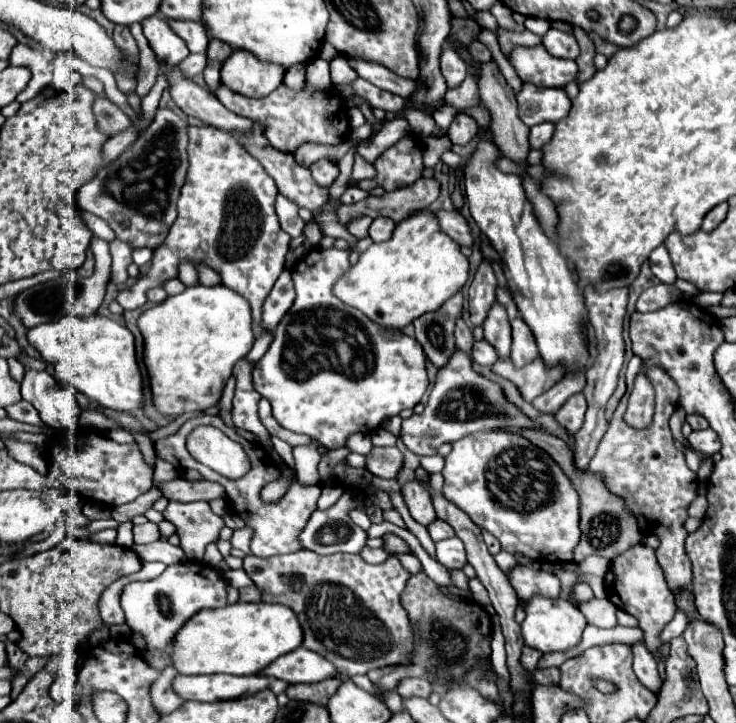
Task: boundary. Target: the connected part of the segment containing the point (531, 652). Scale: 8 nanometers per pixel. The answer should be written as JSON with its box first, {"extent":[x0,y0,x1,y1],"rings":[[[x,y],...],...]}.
{"extent":[520,647,542,669],"rings":[[[524,647],[522,649],[522,657],[520,657],[520,663],[522,663],[522,667],[524,669],[536,669],[536,663],[538,663],[538,659],[542,657],[542,653],[538,653],[536,649],[530,649],[530,647]]]}

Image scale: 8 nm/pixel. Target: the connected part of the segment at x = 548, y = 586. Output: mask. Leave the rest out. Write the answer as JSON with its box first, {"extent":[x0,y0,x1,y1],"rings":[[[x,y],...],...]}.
{"extent":[506,565,560,599],"rings":[[[514,565],[506,577],[520,599],[530,599],[532,595],[544,595],[550,599],[559,597],[560,581],[554,573],[526,565]]]}

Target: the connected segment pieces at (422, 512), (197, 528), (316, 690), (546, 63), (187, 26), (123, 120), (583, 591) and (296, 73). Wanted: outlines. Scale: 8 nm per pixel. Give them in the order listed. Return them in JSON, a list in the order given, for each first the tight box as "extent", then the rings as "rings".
[{"extent":[402,481,436,527],"rings":[[[418,481],[406,483],[404,489],[402,489],[402,495],[404,495],[404,501],[406,501],[414,521],[428,527],[430,521],[436,519],[436,513],[434,513],[434,507],[432,507],[432,497],[426,489],[422,489],[418,485]]]},{"extent":[164,501,224,561],"rings":[[[170,501],[164,517],[176,525],[180,547],[190,561],[202,561],[208,543],[218,539],[224,519],[216,515],[208,502],[178,503]]]},{"extent":[286,679,340,705],"rings":[[[326,679],[326,681],[320,681],[320,683],[298,683],[298,685],[290,685],[286,689],[286,695],[290,699],[326,705],[328,699],[336,693],[338,685],[340,685],[338,679]]]},{"extent":[510,45,578,89],"rings":[[[544,45],[516,47],[510,53],[510,63],[524,83],[536,87],[558,87],[564,89],[570,81],[576,81],[578,65],[572,59],[552,57]]]},{"extent":[168,21,210,53],"rings":[[[168,21],[168,23],[174,29],[174,33],[178,33],[186,41],[192,53],[206,53],[206,45],[210,39],[202,23],[194,23],[194,21]]]},{"extent":[94,99,130,137],"rings":[[[98,99],[94,103],[94,115],[98,117],[100,131],[108,137],[114,137],[116,133],[124,131],[130,125],[128,115],[108,99]]]},{"extent":[570,583,594,605],"rings":[[[586,583],[574,585],[574,589],[572,589],[572,595],[570,595],[570,601],[572,601],[574,605],[578,605],[578,603],[584,603],[584,601],[590,601],[590,599],[594,599],[594,593],[592,593],[592,589],[590,589]]]},{"extent":[284,63,306,89],"rings":[[[296,63],[296,65],[292,65],[292,67],[288,67],[288,69],[286,69],[284,81],[286,81],[286,85],[288,85],[288,87],[298,89],[298,87],[302,85],[304,77],[306,77],[306,65],[304,65],[304,63]]]}]

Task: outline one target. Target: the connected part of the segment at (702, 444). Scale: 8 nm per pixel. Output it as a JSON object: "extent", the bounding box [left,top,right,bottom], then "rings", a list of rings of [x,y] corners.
{"extent":[688,429,720,455],"rings":[[[712,429],[706,431],[692,431],[688,437],[688,443],[692,445],[692,449],[702,451],[706,455],[714,455],[720,451],[720,439]]]}

